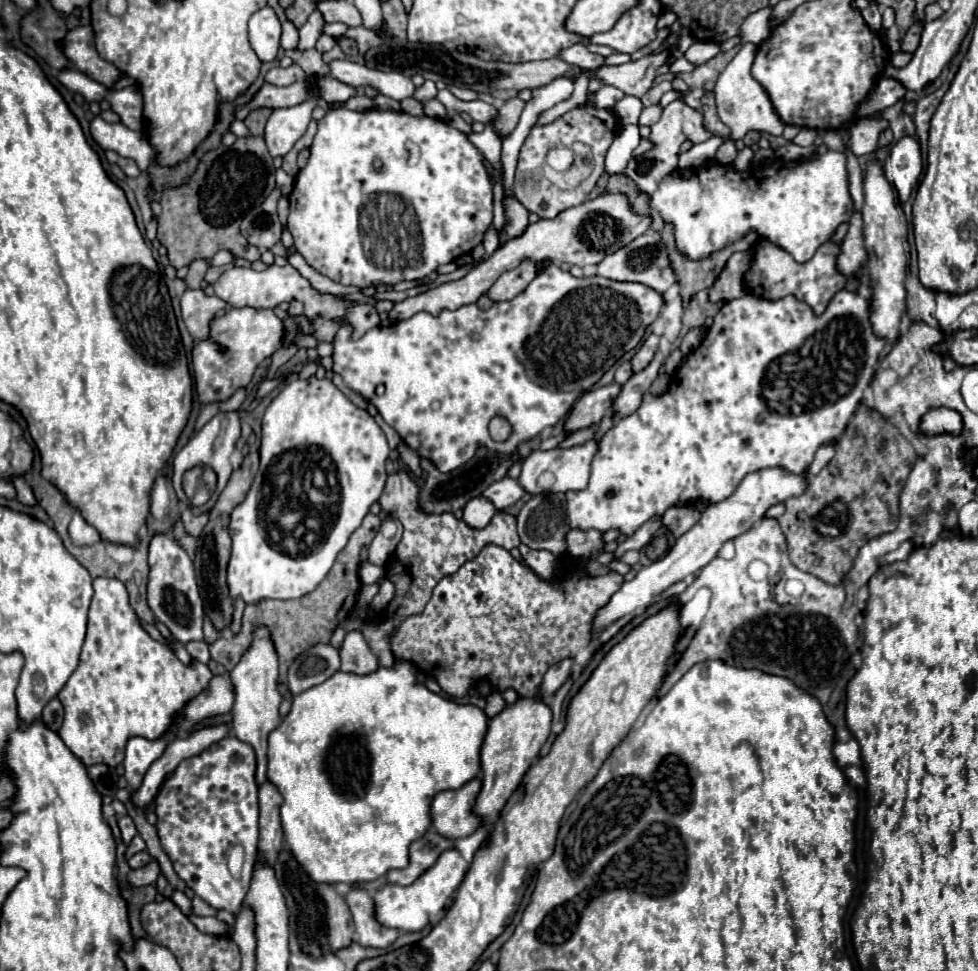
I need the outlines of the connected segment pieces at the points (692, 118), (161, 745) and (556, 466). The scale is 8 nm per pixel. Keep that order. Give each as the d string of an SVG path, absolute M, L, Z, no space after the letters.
M677 99L673 103L669 103L663 109L661 119L651 127L651 137L649 141L653 143L653 149L647 151L647 155L631 159L627 163L627 167L621 171L621 175L627 175L639 193L653 193L653 189L657 189L657 181L661 181L661 177L665 177L665 173L671 173L673 169L677 169L677 159L679 159L679 147L683 145L685 139L693 137L693 141L697 143L697 137L713 137L711 131L707 131L703 127L703 115L695 109L691 109L685 101Z
M131 737L127 741L127 747L125 747L125 757L123 761L124 765L124 777L129 781L129 785L133 789L137 789L137 785L141 785L143 781L143 775L147 773L149 765L161 757L161 753L165 751L167 747L167 739L161 737L161 739L145 739L145 737Z
M587 441L585 445L577 445L577 447L571 447L571 449L551 449L551 451L533 451L529 457L523 459L523 469L521 469L521 475L519 475L519 485L531 493L531 495L537 495L541 489L539 489L539 477L541 473L549 471L555 475L555 483L553 483L553 491L561 491L561 493L567 493L567 491L581 491L587 487L589 483L589 465L591 465L591 459L593 459L593 453L597 451L597 443L595 441Z

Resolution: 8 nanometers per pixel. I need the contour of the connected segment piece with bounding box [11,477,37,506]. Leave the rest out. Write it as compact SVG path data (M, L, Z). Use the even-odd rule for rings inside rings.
M15 477L15 479L11 481L11 484L15 487L17 495L19 495L17 498L22 504L26 506L34 506L37 504L32 489L28 486L23 477Z

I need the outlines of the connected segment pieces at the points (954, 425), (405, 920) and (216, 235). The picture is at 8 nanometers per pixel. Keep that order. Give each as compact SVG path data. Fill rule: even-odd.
M931 409L923 421L921 421L921 431L929 435L937 433L959 433L961 431L961 415L953 413L951 409Z
M449 849L449 851L441 853L437 863L431 869L427 869L413 885L407 885L407 887L393 885L393 883L383 885L373 895L375 919L383 927L391 927L391 929L397 929L403 933L423 931L431 923L431 917L437 917L447 909L451 895L457 891L457 887L461 885L461 881L465 877L465 869L467 869L467 863L461 857L461 853L457 849Z
M255 109L249 113L245 119L251 133L249 139L239 137L231 147L217 147L215 151L205 153L189 183L163 191L163 211L157 217L157 239L167 249L169 263L175 269L189 267L191 261L201 257L211 259L221 249L229 249L233 255L247 261L257 261L261 257L259 249L241 237L239 225L241 217L251 207L261 205L275 189L275 167L263 139L265 123L271 113L271 109Z

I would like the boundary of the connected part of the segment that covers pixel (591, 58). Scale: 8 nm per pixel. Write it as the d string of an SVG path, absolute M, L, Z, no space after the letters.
M575 43L563 51L559 51L557 59L569 63L569 65L577 65L581 69L591 69L591 67L599 67L603 63L603 57L601 55L595 55L595 53L589 53L587 47L583 43Z

